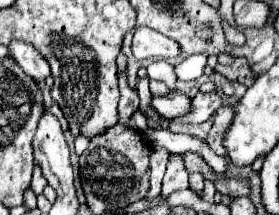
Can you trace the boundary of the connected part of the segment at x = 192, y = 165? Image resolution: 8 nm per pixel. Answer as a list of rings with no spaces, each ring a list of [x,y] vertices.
[[[186,151],[186,153],[182,153],[182,159],[184,159],[184,167],[186,167],[186,171],[188,173],[202,173],[204,175],[204,179],[208,179],[208,181],[214,181],[214,185],[220,181],[214,173],[212,173],[212,169],[206,165],[206,161],[202,159],[202,155],[200,153],[194,153],[194,151]]]

